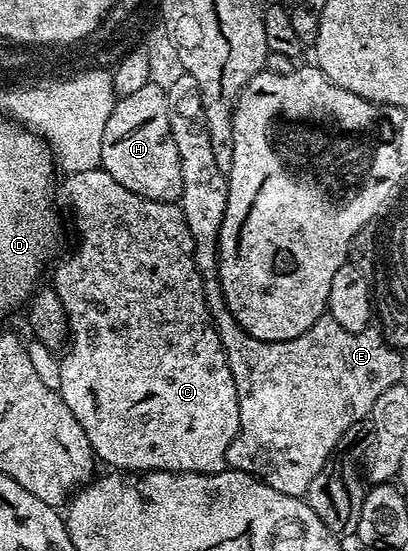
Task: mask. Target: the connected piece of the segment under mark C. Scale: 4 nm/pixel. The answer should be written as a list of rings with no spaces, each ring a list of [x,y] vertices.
[[[101,168],[66,175],[61,182],[61,198],[62,201],[63,198],[67,201],[68,208],[75,213],[75,230],[79,233],[79,243],[76,244],[71,259],[56,268],[55,282],[53,282],[53,288],[67,313],[69,327],[67,355],[62,355],[59,363],[61,384],[58,392],[63,397],[69,412],[77,416],[77,424],[85,428],[85,436],[89,436],[89,444],[93,448],[96,459],[100,463],[108,462],[111,465],[108,467],[119,472],[180,470],[194,474],[215,474],[218,470],[228,469],[229,444],[233,444],[239,431],[237,384],[233,384],[233,372],[229,368],[229,360],[225,356],[215,321],[211,319],[207,307],[203,281],[195,267],[193,236],[189,236],[189,224],[185,224],[182,205],[137,196],[121,188],[121,184],[117,184],[117,180],[113,180],[113,176],[109,176],[109,172]]]

